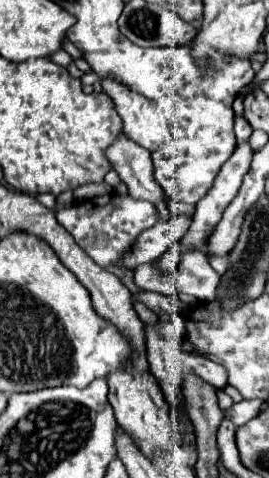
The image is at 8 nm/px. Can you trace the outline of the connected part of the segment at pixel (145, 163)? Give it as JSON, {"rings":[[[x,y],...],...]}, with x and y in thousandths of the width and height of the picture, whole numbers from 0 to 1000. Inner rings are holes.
{"rings":[[[450,280],[435,297],[398,310],[390,322],[420,343],[420,356],[472,385],[480,406],[569,423],[591,439],[599,460],[643,456],[643,444],[628,439],[636,414],[621,414],[599,389],[584,389],[584,377],[569,372],[569,335],[546,314],[532,314],[502,297],[472,293],[465,280]]]}

